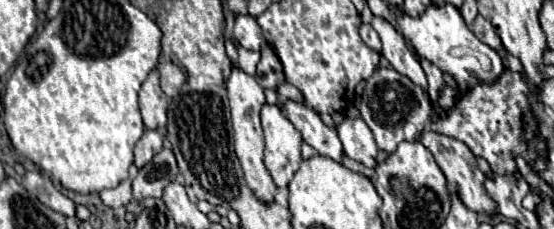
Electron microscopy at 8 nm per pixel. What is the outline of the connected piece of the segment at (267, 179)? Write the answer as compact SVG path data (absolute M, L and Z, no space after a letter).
M233 68L231 78L227 82L227 90L229 90L229 102L231 102L233 130L235 130L235 154L239 158L241 168L243 168L245 182L259 202L271 204L273 196L277 192L277 186L275 186L269 170L263 164L265 142L263 142L263 130L261 130L261 122L259 122L259 112L261 112L261 106L265 104L263 88L257 84L257 80L253 76L245 74L241 68Z

